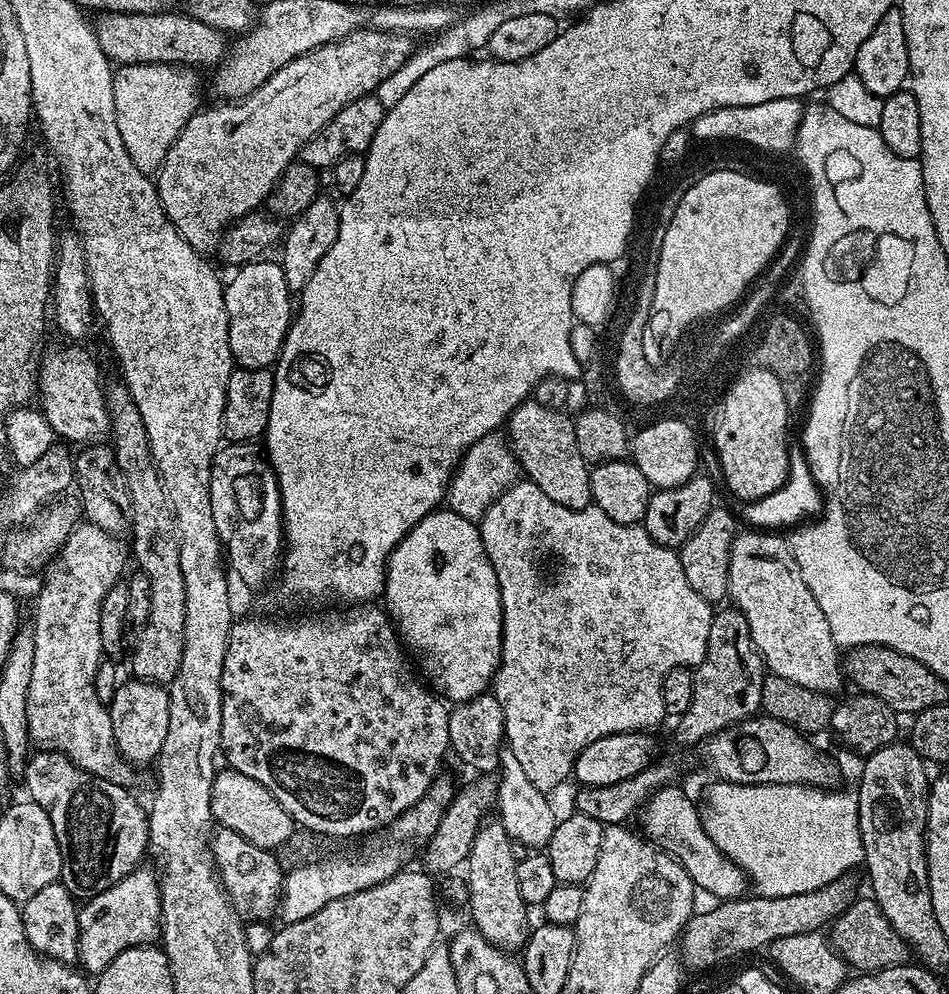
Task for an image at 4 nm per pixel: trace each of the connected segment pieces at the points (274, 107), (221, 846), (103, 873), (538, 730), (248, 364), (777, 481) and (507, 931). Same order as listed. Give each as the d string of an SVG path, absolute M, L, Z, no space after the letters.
M373 28L351 32L346 38L318 46L286 62L282 70L243 100L221 103L221 108L205 107L194 113L182 134L178 134L174 146L170 146L160 171L154 176L164 213L178 234L182 234L196 252L215 253L225 230L243 216L253 215L259 209L256 207L267 201L282 173L299 157L302 146L321 132L338 110L358 98L375 93L379 84L407 61L414 51L412 40L411 35L403 32L379 32Z
M217 827L211 833L210 843L220 883L232 901L232 909L245 921L264 920L271 912L273 915L280 903L280 883L284 880L282 867L272 857L275 855L254 846L254 842L242 838L242 834L234 834L234 830L229 828Z
M40 750L40 753L33 755L29 759L28 763L24 765L24 771L22 773L22 779L24 779L24 784L28 787L28 792L30 795L31 803L42 806L42 810L46 810L46 814L50 818L50 826L54 826L54 838L58 838L58 846L60 847L60 853L64 861L62 862L62 870L60 871L59 882L64 884L66 890L70 890L70 894L76 897L77 901L87 902L92 899L92 897L102 894L102 890L110 890L110 886L114 886L118 882L122 882L122 878L126 878L131 874L135 868L141 867L142 861L140 860L144 856L144 852L149 851L148 846L148 812L131 796L130 793L124 789L125 785L123 783L115 784L109 780L100 780L99 777L89 774L84 771L67 756L60 755L59 752L55 750Z
M517 482L512 487L507 488L486 510L486 514L478 522L478 527L486 554L494 566L494 574L498 578L498 590L502 598L502 646L500 647L500 667L496 669L494 694L502 706L506 748L507 751L514 754L514 758L518 758L518 763L522 765L522 770L526 770L526 778L530 778L530 782L540 792L548 794L551 793L551 788L558 787L567 776L569 779L573 775L578 754L582 754L582 750L586 750L586 746L590 746L590 742L598 742L598 738L620 735L623 732L644 732L649 730L648 728L658 727L663 720L666 720L664 703L662 702L662 684L666 682L666 676L670 674L670 670L675 668L695 669L696 665L702 662L702 658L706 658L708 639L710 638L710 622L714 615L714 608L706 598L702 598L702 594L694 594L694 589L690 587L690 582L686 582L686 574L682 574L682 562L679 555L673 549L654 542L654 538L650 538L650 534L646 534L643 526L640 524L619 524L614 522L614 518L606 518L606 514L602 514L602 510L595 506L589 506L582 510L570 510L566 506L558 506L558 502L546 498L546 494L542 494L542 490L538 490L538 486L534 486L530 482Z
M275 259L254 260L251 264L239 265L233 272L236 273L233 274L232 281L229 279L224 289L232 359L242 368L271 369L280 357L288 328L294 319L294 294L288 288L286 274L280 269L279 263Z
M765 372L746 374L745 380L739 380L736 388L731 388L727 406L722 406L720 446L714 450L720 458L720 468L724 471L724 480L728 488L740 499L740 502L761 500L774 490L778 490L788 480L784 472L784 396L780 396L780 384L767 376Z
M487 819L480 825L466 861L466 908L472 911L471 923L496 948L516 950L523 945L528 924L529 905L525 904L516 879L517 855L514 842L506 834L499 819Z

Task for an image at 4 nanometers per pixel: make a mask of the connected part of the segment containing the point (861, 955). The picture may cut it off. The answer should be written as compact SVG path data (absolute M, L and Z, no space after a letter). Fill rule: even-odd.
M856 898L840 916L830 924L830 943L838 955L845 960L849 969L860 974L877 972L890 966L909 963L910 949L906 941L900 937L898 930L890 926L886 914L871 898Z

